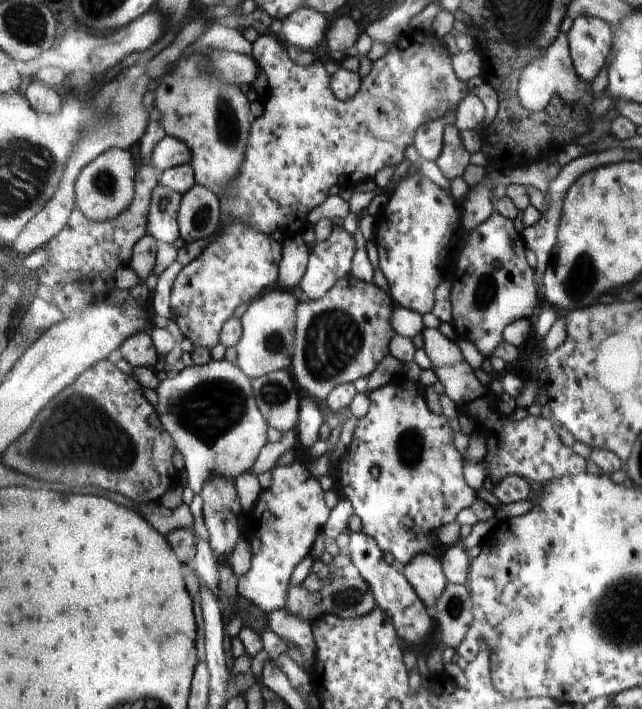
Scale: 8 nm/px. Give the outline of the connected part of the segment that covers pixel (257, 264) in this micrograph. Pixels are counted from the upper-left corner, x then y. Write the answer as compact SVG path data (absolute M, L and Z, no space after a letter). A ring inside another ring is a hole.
M235 222L227 228L221 228L217 232L217 238L205 248L201 258L191 262L187 268L181 270L179 278L175 280L175 288L171 292L173 302L173 322L179 326L183 338L187 338L193 346L205 346L215 348L221 344L221 332L225 322L229 322L237 310L239 304L251 304L257 298L261 298L267 290L273 288L273 284L281 278L281 260L285 254L285 246L277 240L273 240L269 234L259 232L253 226L247 226L247 222Z

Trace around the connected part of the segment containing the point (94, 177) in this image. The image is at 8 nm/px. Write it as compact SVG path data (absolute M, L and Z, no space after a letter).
M111 148L79 174L77 208L83 210L87 218L99 224L113 222L115 218L125 214L125 210L133 206L135 196L137 196L137 174L135 174L135 156L131 150Z

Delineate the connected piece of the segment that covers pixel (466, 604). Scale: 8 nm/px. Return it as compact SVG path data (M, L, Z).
M447 586L439 604L433 608L433 618L437 620L437 628L441 632L441 640L445 646L459 650L459 646L465 642L475 622L473 606L475 600L469 586Z

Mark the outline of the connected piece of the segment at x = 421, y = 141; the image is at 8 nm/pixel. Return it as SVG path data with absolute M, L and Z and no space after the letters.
M439 118L437 122L427 122L417 130L415 148L423 160L433 160L435 164L441 160L441 154L445 152L445 130L445 118Z

